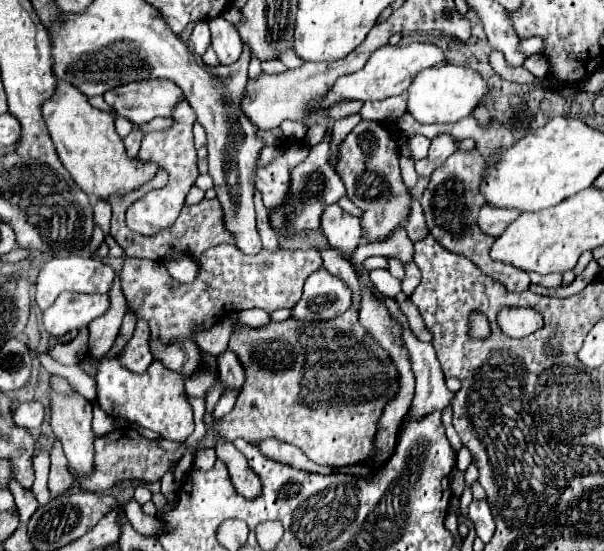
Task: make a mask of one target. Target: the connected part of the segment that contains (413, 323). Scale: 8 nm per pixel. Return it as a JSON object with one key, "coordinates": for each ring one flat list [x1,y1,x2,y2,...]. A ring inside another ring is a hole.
{"coordinates":[[412,300,402,302,402,304,400,304,400,310,402,310,402,314,404,314,406,320,408,320,408,328,410,328,410,332,412,332,418,340,430,342,430,340,432,340,432,334,428,332,424,320,420,320,420,312,416,312,416,306,412,304],[404,304,408,304,408,306,404,308]]}

